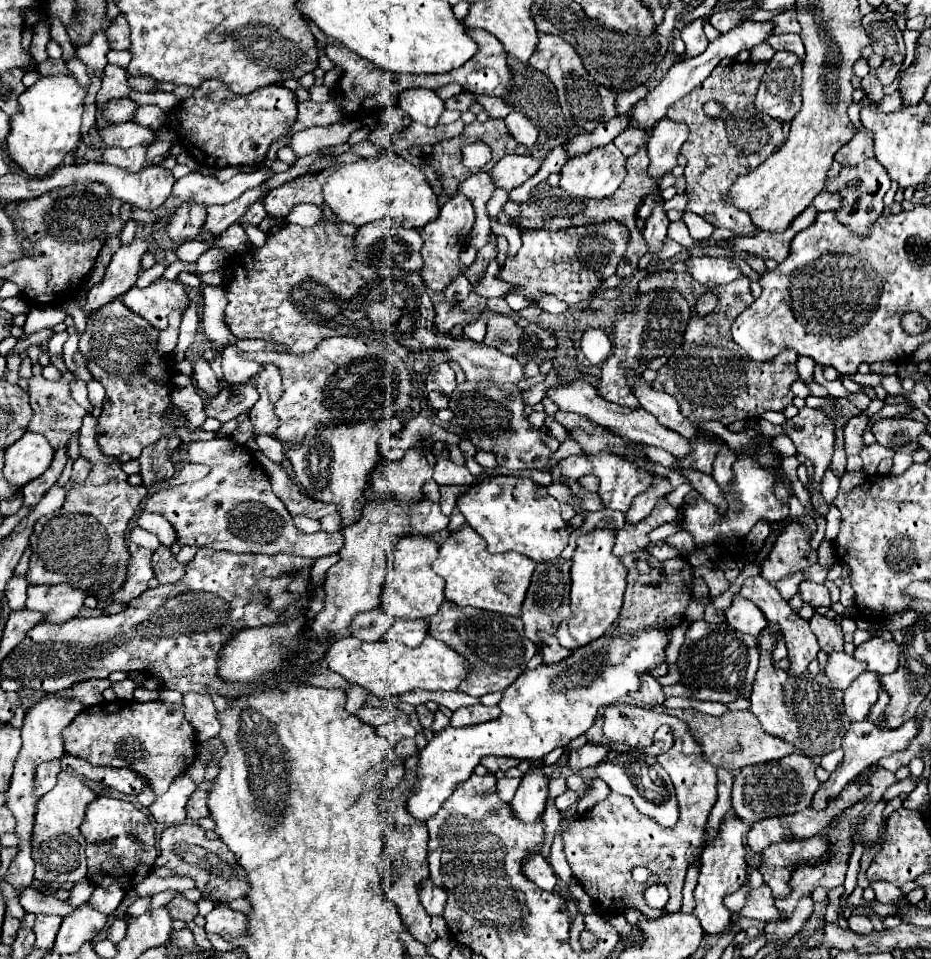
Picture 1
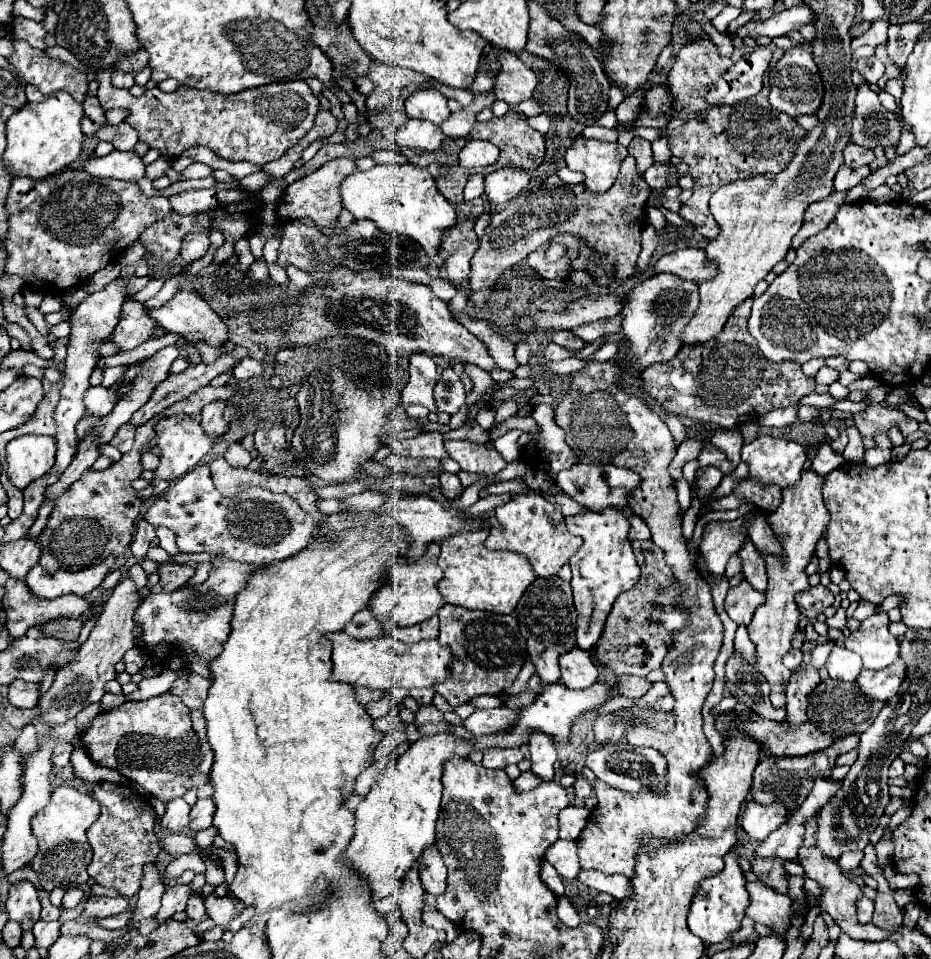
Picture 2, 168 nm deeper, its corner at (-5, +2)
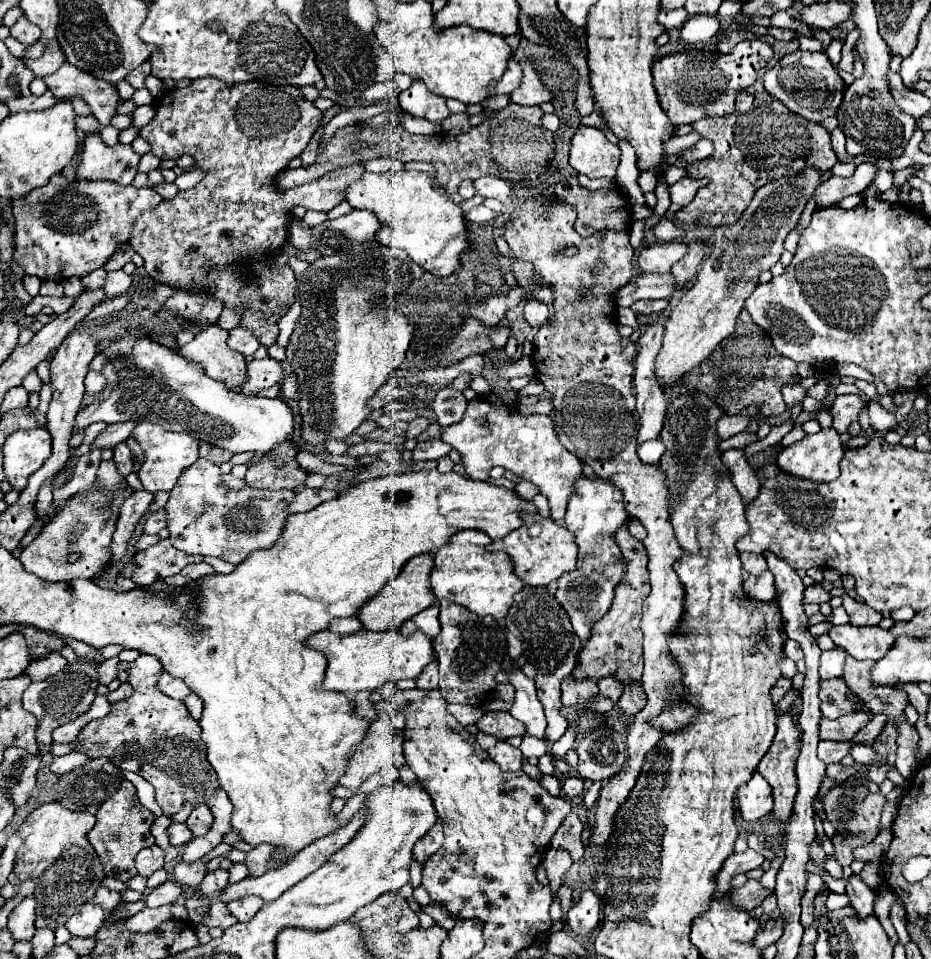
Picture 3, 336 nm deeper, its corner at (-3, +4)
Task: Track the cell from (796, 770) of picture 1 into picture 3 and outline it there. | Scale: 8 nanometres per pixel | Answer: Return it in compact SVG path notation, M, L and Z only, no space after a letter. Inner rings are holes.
M873 715L871 717L871 721L857 733L857 737L853 737L851 741L859 741L859 743L865 743L865 741L873 741L881 731L883 731L883 727L885 727L885 721L887 721L887 717L885 715Z

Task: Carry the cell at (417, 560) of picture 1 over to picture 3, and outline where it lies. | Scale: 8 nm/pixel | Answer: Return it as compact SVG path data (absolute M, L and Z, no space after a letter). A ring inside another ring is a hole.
M423 553L407 561L403 571L393 577L373 599L365 603L365 607L359 609L357 617L361 619L363 627L369 631L391 631L401 629L401 625L411 619L413 615L429 609L435 605L435 595L429 587L429 575L433 569L433 553Z

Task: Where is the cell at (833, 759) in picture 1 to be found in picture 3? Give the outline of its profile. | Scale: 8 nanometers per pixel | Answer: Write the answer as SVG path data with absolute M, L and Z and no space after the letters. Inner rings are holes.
M853 745L851 747L851 751L849 751L849 755L855 759L855 763L869 763L871 765L871 761L875 761L875 753L867 747L867 745Z

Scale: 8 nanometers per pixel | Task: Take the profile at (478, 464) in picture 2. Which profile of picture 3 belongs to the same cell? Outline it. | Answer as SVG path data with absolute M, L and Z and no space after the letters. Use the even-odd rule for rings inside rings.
M477 397L469 401L469 407L459 423L441 429L441 439L461 455L461 463L471 479L489 479L489 471L495 466L505 467L525 481L535 483L539 493L549 499L551 517L561 521L565 507L575 491L575 481L583 475L583 463L569 453L557 439L555 423L549 415L519 415L513 407L493 407L485 399Z

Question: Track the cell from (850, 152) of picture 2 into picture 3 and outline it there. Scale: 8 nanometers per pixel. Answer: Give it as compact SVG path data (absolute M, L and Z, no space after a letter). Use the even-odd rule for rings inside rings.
M835 129L835 131L831 133L831 147L833 147L833 151L837 153L839 161L849 163L849 161L853 161L853 159L855 159L853 155L849 155L849 153L845 151L845 135L843 135L839 129Z

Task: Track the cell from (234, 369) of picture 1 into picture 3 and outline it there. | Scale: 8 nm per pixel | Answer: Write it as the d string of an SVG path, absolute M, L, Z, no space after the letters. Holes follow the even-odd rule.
M265 357L261 361L253 359L247 363L247 381L243 385L245 395L257 395L259 391L277 385L283 379L283 369L279 361Z

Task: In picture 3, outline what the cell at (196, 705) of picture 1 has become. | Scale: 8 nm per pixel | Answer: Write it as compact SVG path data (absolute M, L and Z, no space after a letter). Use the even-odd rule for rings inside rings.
M169 673L161 675L161 679L159 679L159 691L163 691L165 695L169 695L173 699L185 699L187 695L191 695L191 691L185 685L185 681L179 679L179 677L173 677Z

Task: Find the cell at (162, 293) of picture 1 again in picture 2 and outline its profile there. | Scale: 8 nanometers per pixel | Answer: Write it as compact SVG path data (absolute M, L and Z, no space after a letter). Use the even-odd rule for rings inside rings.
M179 291L173 295L171 301L167 301L161 309L157 311L149 311L151 317L161 325L165 327L169 333L177 333L185 339L185 357L191 365L199 365L203 359L201 359L201 351L197 349L197 343L205 343L209 345L211 349L223 349L223 345L227 343L227 325L221 321L221 317L211 311L211 307L207 305L207 301L203 301L201 297L197 297L195 293L185 293L185 291Z

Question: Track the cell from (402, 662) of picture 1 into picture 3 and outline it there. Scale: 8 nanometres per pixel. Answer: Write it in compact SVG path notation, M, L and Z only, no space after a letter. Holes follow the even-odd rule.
M325 629L321 633L313 633L305 643L311 649L325 653L329 661L323 687L331 691L341 691L341 693L375 691L389 681L417 679L433 659L431 639L421 631L415 631L409 637L403 637L399 631L373 633L373 631L361 629L351 635L341 635Z

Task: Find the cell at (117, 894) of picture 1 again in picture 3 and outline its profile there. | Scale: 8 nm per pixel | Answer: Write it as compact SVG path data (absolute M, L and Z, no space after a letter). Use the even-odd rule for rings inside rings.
M85 903L75 915L67 919L67 929L75 937L93 937L105 921L105 911L95 903Z

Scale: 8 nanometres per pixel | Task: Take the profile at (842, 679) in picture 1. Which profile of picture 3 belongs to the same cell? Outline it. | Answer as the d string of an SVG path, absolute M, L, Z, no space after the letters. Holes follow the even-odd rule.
M841 649L823 651L823 653L821 653L821 665L819 665L821 679L843 677L843 671L845 671L845 659L847 659L847 653L841 651Z

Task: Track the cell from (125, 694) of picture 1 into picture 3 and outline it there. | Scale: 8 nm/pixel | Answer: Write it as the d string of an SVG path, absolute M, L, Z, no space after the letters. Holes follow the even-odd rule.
M113 657L109 661L103 661L99 667L97 667L97 673L99 673L99 679L103 685L109 685L113 679L117 679L117 671L119 671L119 659Z

